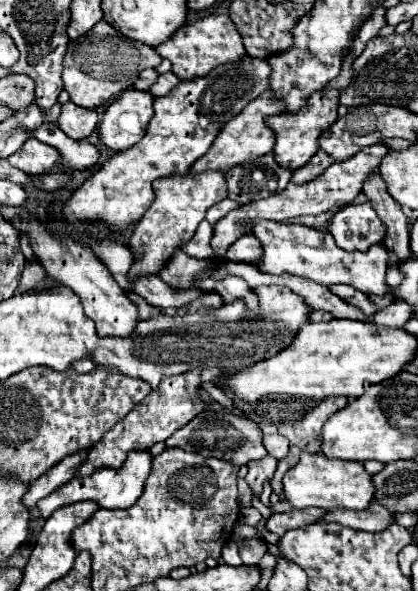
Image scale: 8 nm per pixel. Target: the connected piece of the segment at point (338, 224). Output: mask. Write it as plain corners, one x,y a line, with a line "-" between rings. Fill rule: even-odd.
361,203
339,209
327,231
333,233
333,239
341,249
365,251
383,241
385,225
375,215
371,203

